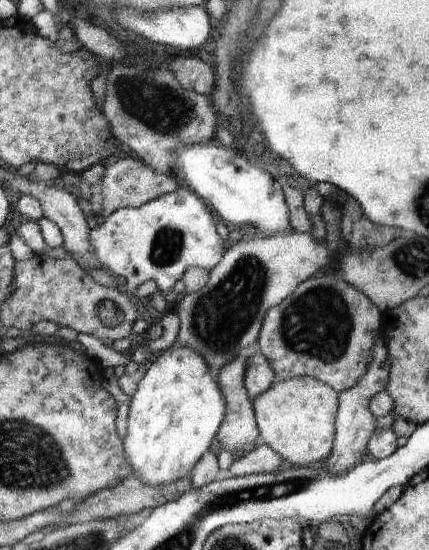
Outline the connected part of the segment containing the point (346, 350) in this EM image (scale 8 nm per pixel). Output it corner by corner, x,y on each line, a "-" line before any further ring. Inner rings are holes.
323,276
323,278
308,278
305,282
302,282
290,294
281,304
270,308
264,316
260,335
258,338
259,350
262,355
269,361
271,367
275,371
276,380
287,380
293,377
311,377
320,380
333,388
338,393
346,391
347,389
353,388
360,380
365,376
366,367
372,358
372,348
375,341
375,332
379,330
381,326
382,312
373,304
365,294
360,290
357,290
354,286
351,286
347,281
337,280
335,276

